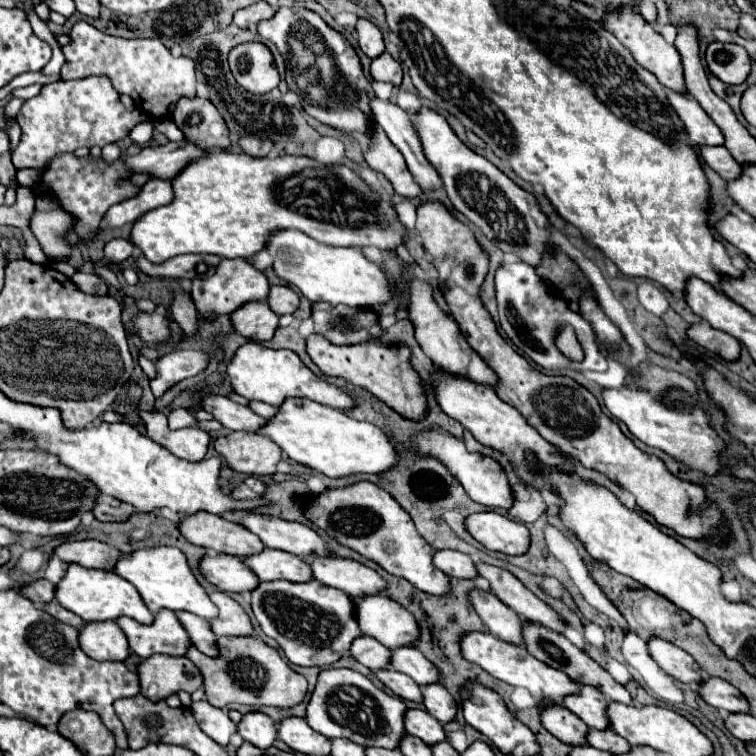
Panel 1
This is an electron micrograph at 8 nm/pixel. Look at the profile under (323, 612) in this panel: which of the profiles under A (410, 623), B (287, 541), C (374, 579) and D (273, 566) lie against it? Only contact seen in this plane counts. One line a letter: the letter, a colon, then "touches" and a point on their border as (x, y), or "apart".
A: touches (355, 617)
B: apart
C: touches (334, 587)
D: touches (287, 580)

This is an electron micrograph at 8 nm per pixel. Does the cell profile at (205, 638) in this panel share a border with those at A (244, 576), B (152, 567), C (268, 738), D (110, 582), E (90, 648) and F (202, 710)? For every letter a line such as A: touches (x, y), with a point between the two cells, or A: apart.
A: apart
B: touches (193, 614)
C: apart
D: apart
E: apart
F: apart

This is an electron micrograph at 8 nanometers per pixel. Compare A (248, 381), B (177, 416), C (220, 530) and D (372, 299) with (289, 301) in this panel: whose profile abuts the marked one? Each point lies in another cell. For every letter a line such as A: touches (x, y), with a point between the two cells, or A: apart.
A: apart
B: apart
C: apart
D: touches (291, 287)

